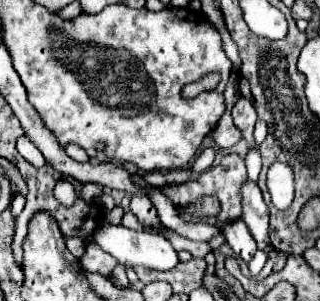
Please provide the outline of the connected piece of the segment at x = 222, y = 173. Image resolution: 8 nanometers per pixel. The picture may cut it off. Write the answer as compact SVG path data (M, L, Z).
M228 153L220 165L216 167L210 167L208 171L204 171L198 179L194 181L188 181L188 183L182 183L182 185L168 185L168 187L162 187L162 193L166 193L176 209L180 209L182 205L188 205L194 201L194 197L202 197L202 195L216 195L222 203L222 209L218 213L218 217L210 217L210 219L200 219L202 223L208 223L208 225L216 225L218 221L226 221L226 219L238 219L240 213L242 213L242 205L240 205L240 187L242 183L246 181L246 165L244 165L244 157L240 157L238 153Z

